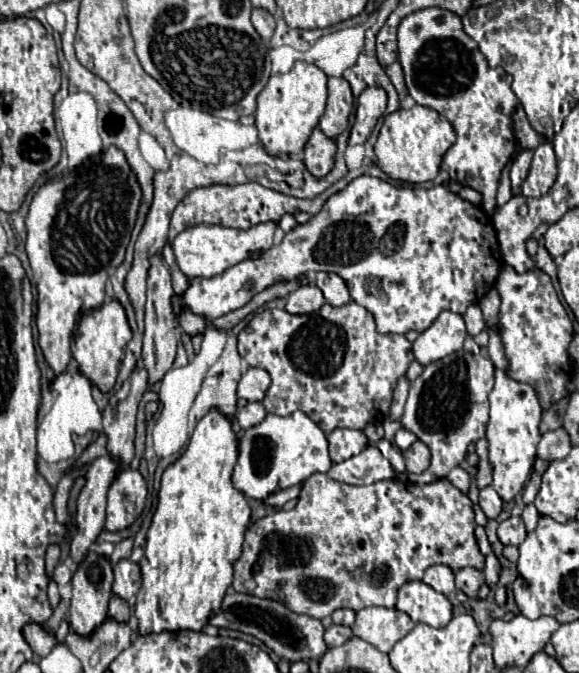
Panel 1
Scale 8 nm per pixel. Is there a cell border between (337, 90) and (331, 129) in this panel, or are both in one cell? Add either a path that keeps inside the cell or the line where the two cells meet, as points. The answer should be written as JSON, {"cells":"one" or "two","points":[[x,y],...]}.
{"cells":"one","points":[[336,110]]}

